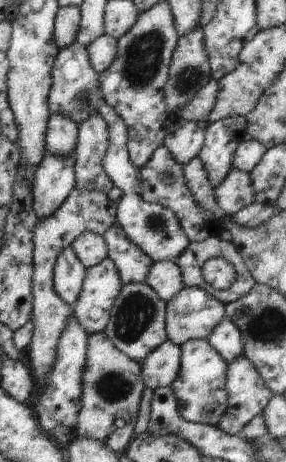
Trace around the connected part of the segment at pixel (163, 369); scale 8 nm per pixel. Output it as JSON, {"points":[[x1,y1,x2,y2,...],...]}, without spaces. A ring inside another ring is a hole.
{"points":[[166,340,140,364,142,383,153,390,168,387,176,379,180,364,180,346]]}

